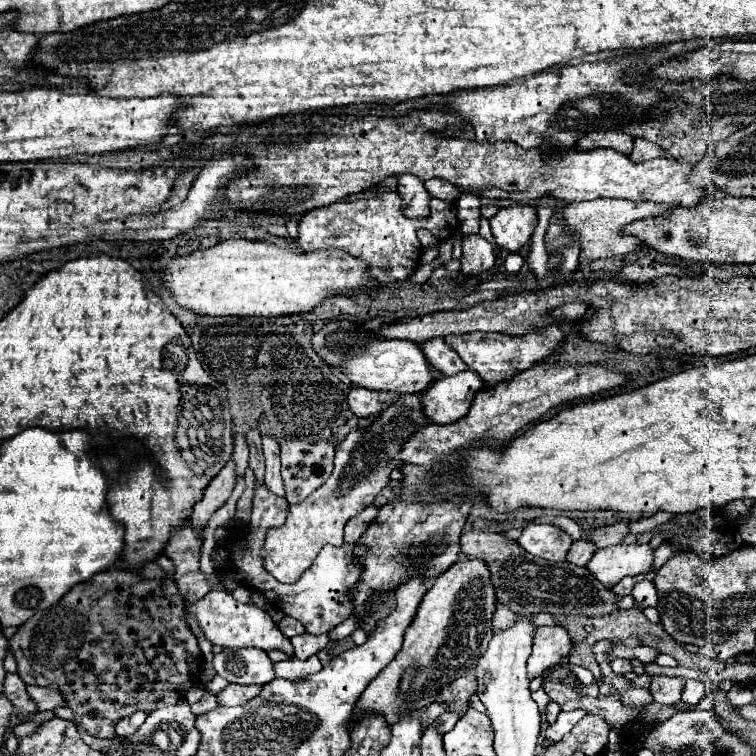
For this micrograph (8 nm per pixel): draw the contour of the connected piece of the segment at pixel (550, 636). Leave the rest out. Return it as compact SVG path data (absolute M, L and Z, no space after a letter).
M540 626L534 634L534 648L528 658L528 676L536 678L546 668L560 664L574 648L570 634L562 626Z

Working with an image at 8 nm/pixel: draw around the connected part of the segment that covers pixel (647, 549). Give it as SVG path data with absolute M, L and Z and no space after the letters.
M618 544L602 548L586 564L586 568L612 588L624 576L638 576L654 572L654 550L650 544Z

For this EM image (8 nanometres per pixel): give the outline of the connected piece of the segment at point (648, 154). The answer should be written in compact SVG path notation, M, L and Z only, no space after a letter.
M636 138L634 140L634 150L632 150L632 154L628 156L632 162L646 162L646 160L652 160L652 158L658 158L658 156L662 156L664 154L664 150L662 148L658 148L656 144L650 144L648 140L644 140L644 138Z

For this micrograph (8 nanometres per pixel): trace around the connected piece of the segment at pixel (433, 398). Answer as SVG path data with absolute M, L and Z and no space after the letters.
M472 370L440 376L422 398L422 406L426 408L424 414L430 416L434 424L456 422L466 416L480 388L484 388L484 382Z

